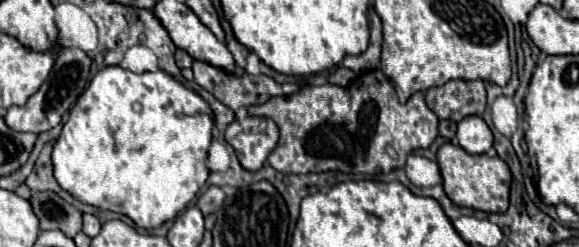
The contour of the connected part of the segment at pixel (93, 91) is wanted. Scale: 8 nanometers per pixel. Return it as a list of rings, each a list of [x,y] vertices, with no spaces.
[[[119,65],[103,67],[73,105],[53,147],[55,179],[81,203],[123,213],[131,217],[135,225],[153,229],[175,219],[207,181],[209,169],[205,163],[211,145],[211,127],[211,107],[169,73],[155,71],[137,75]]]

